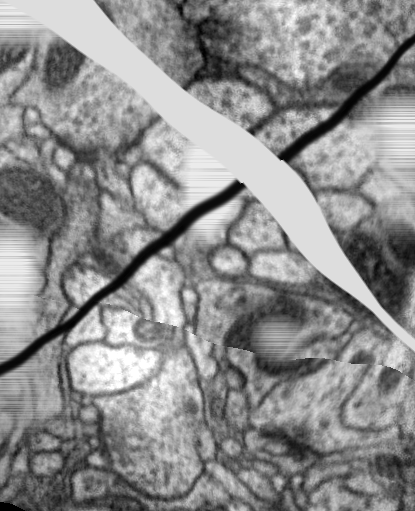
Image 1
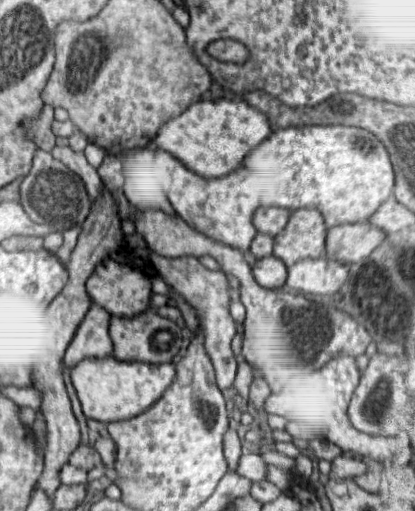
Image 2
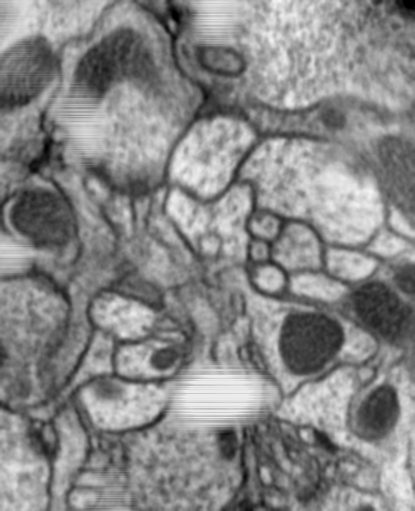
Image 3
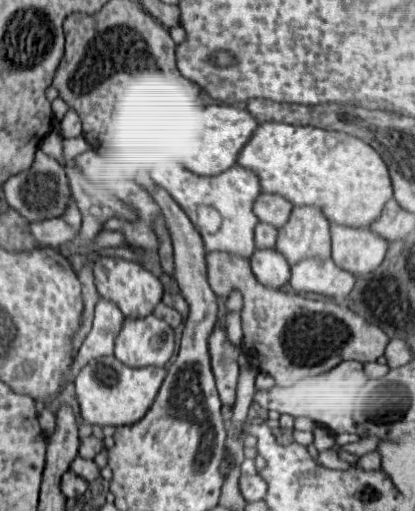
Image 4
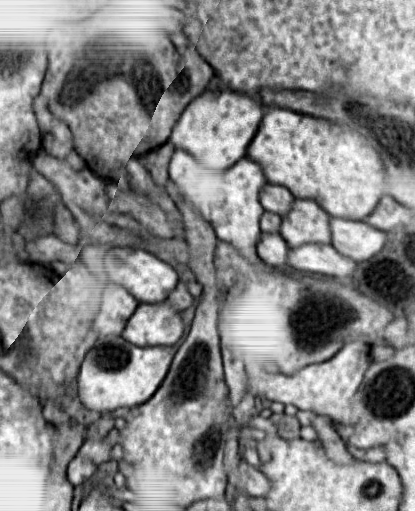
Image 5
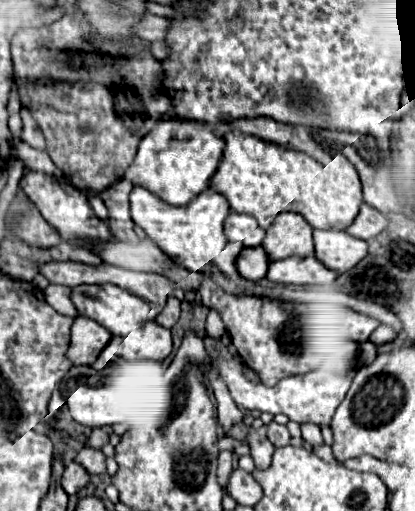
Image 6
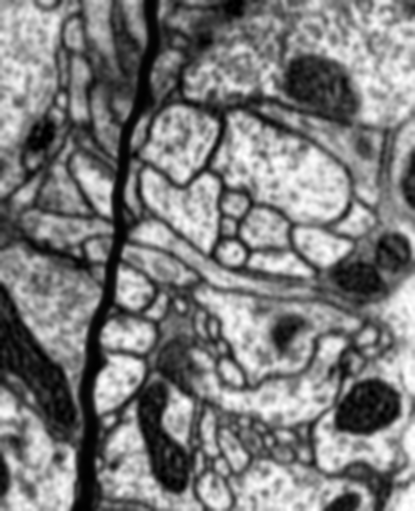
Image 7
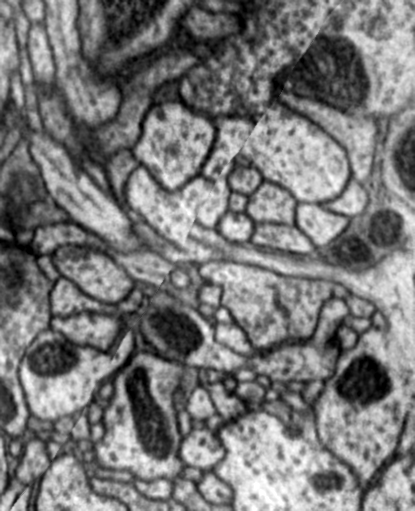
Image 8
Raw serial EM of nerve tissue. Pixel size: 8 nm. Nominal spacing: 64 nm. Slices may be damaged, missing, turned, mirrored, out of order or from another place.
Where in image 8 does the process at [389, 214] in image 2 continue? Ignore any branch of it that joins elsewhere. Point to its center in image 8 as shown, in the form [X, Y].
[352, 204]

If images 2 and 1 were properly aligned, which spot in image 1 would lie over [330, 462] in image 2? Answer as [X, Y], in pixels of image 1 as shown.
[305, 472]

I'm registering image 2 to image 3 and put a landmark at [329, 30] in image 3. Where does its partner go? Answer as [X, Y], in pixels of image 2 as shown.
[342, 35]

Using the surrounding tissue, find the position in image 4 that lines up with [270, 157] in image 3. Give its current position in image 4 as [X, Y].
[278, 145]

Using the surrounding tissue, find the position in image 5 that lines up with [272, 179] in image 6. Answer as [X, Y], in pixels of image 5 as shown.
[303, 151]

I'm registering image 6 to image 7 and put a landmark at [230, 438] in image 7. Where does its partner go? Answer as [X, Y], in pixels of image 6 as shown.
[252, 432]

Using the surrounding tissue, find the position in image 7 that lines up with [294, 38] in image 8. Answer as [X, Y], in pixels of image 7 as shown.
[303, 27]

